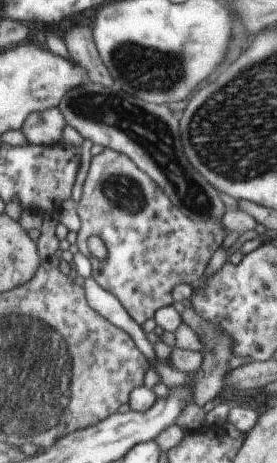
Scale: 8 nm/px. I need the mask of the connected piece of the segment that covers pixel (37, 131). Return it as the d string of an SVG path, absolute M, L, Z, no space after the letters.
M59 106L29 116L21 132L32 145L54 145L63 142L65 126L66 122Z

